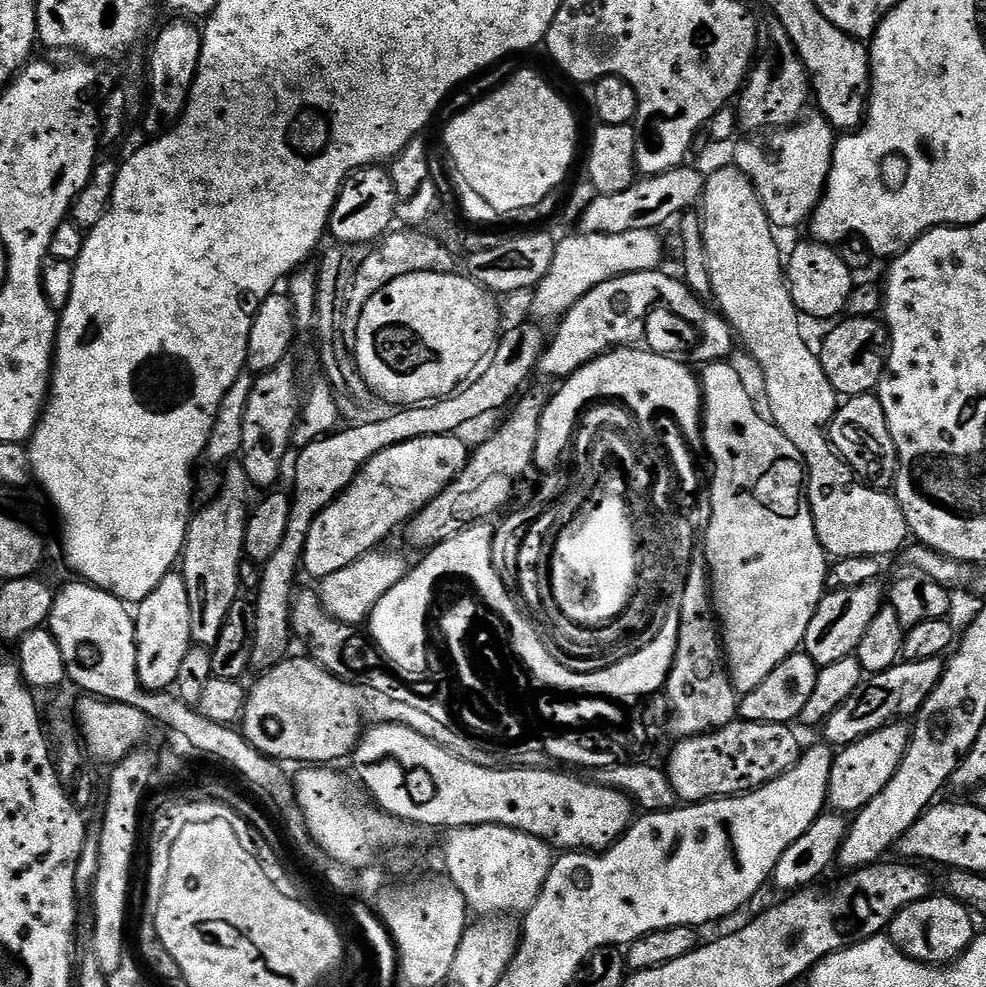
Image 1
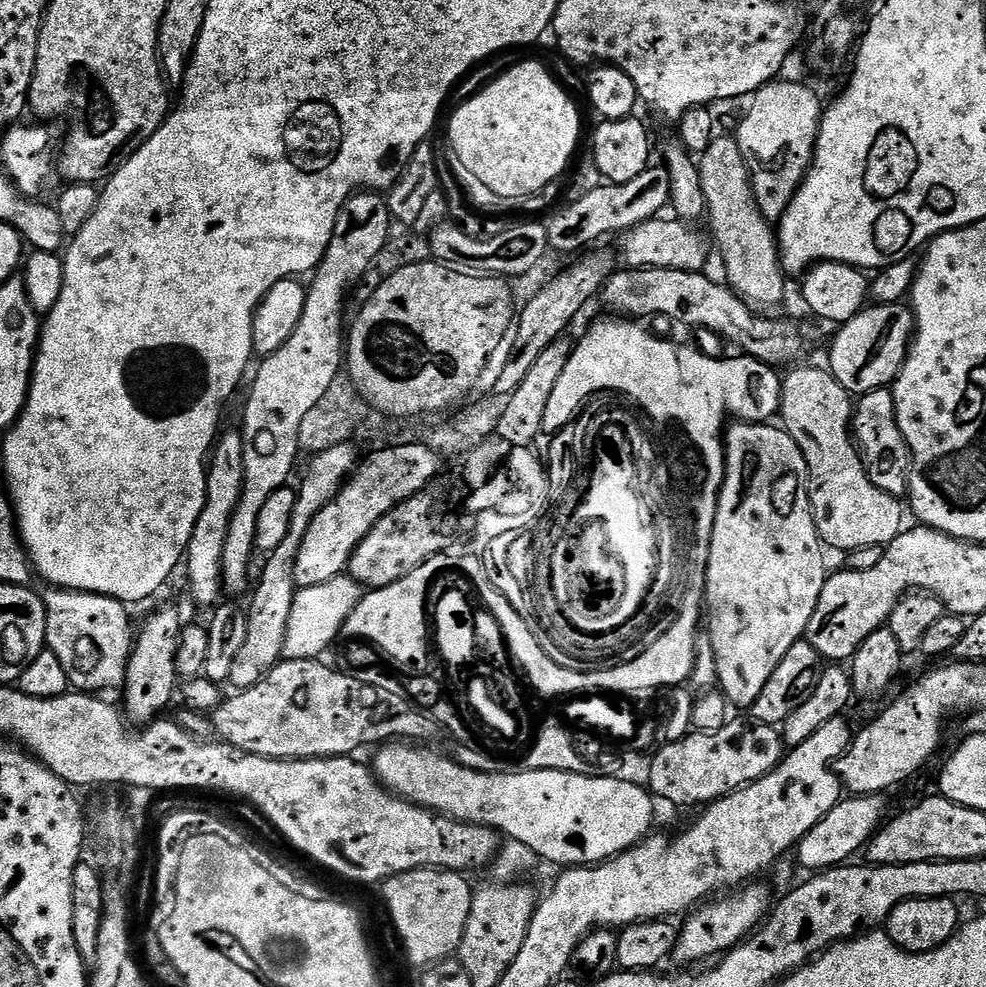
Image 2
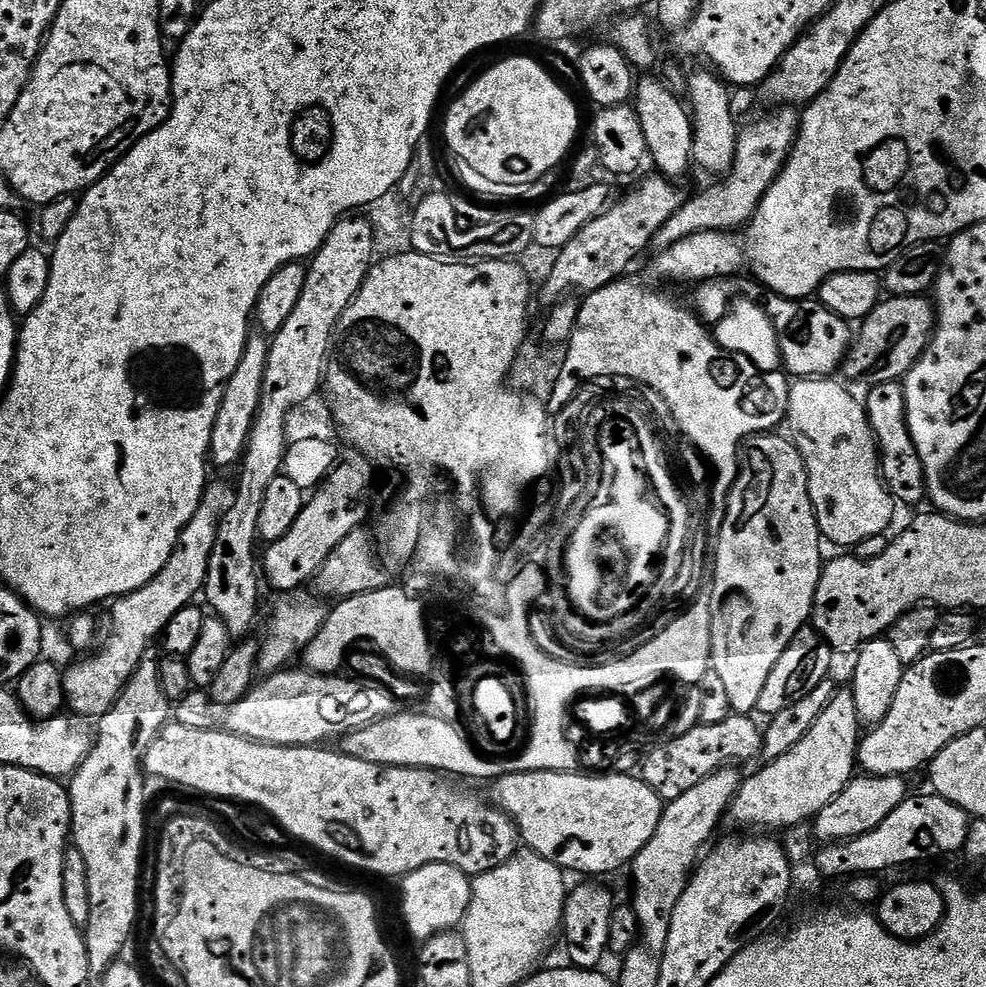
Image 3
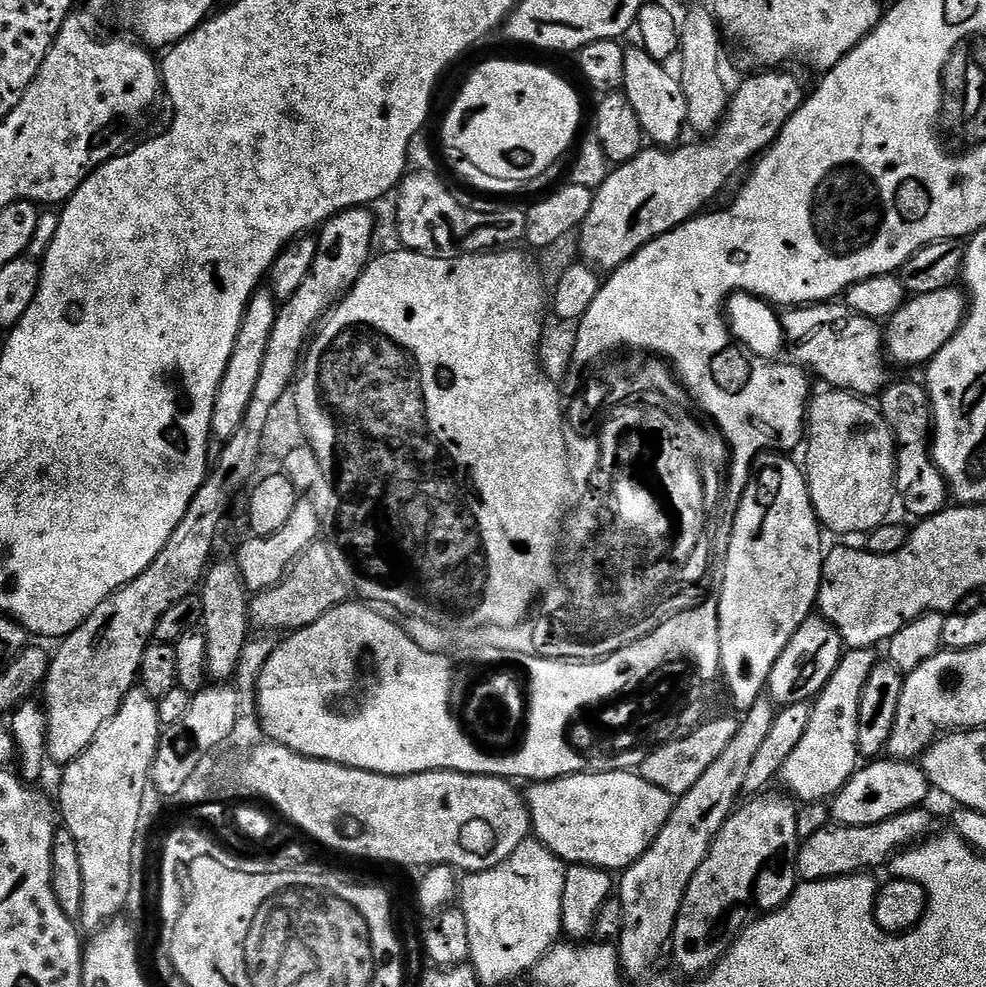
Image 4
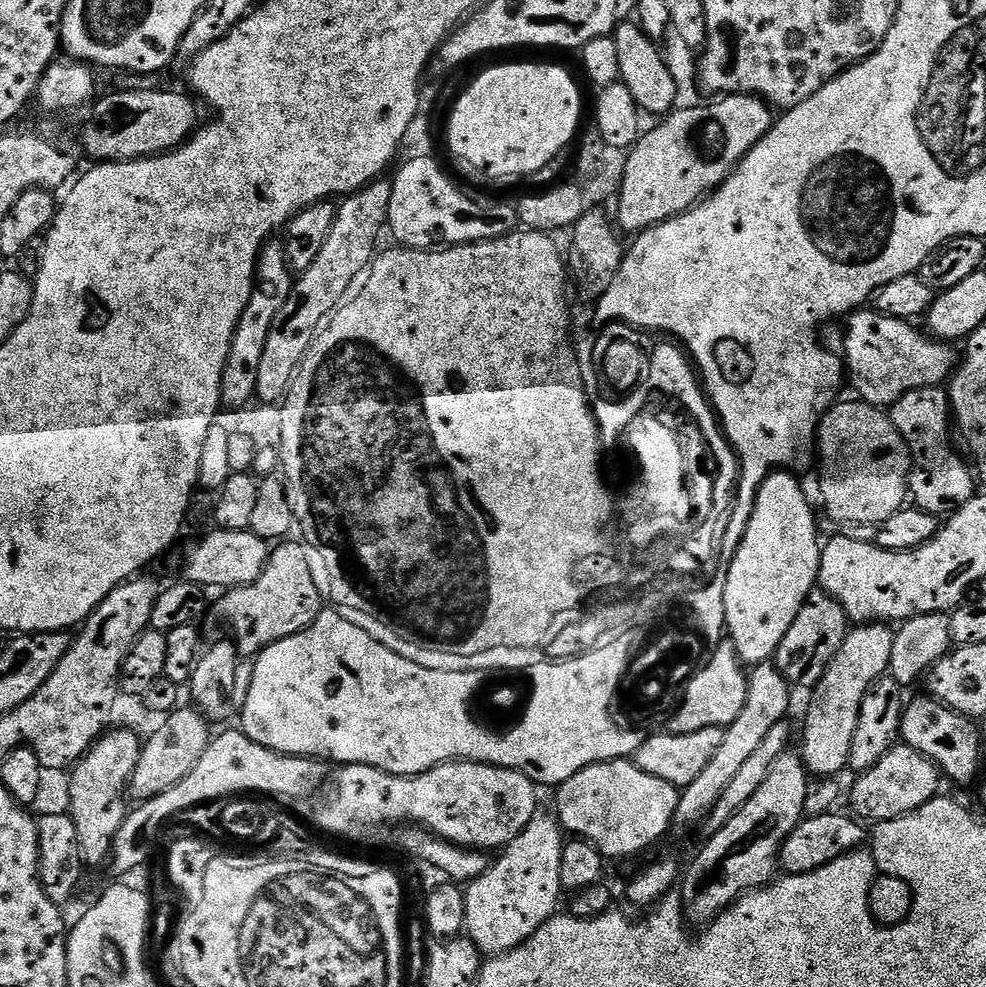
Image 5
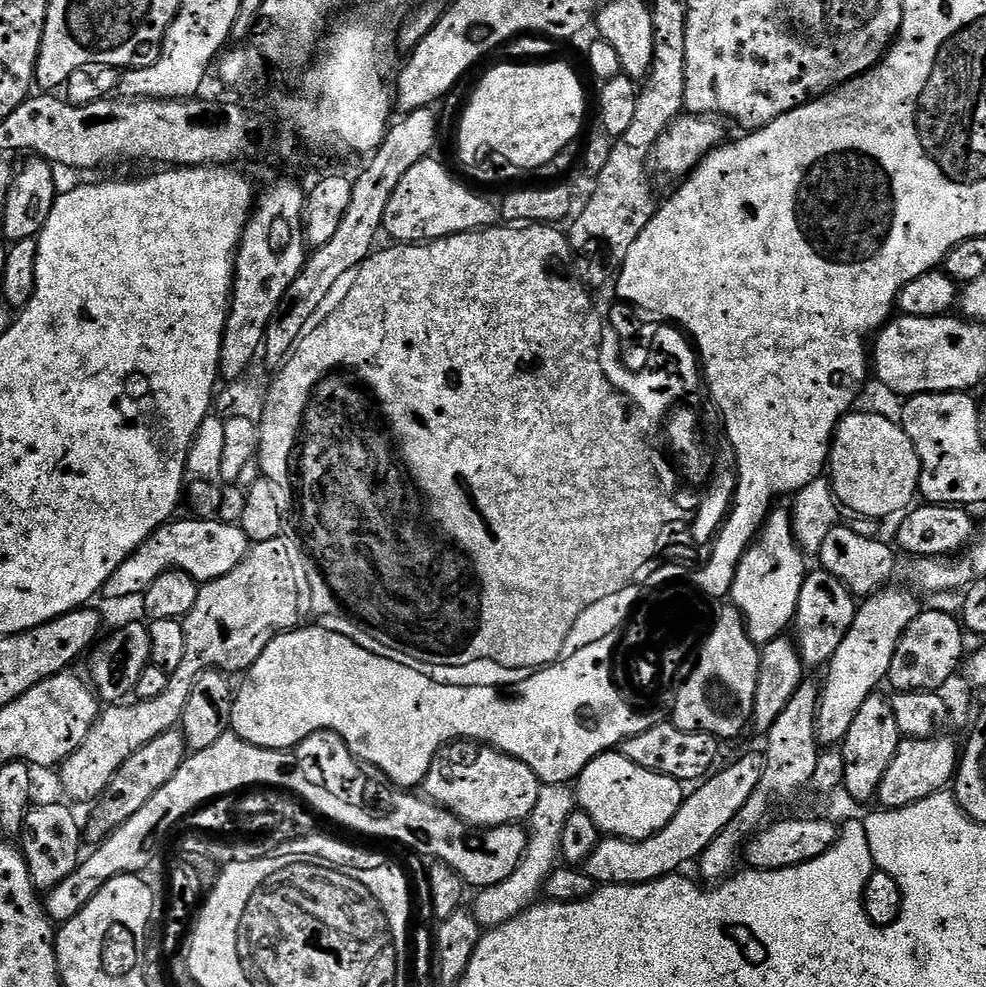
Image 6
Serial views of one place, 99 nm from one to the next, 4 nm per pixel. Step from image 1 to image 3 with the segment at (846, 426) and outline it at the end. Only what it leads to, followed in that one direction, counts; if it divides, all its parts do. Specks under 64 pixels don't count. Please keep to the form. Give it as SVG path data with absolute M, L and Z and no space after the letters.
M900 380L882 382L871 385L867 392L868 421L872 427L872 433L876 435L876 447L880 450L880 475L884 478L884 485L887 486L888 493L901 505L916 504L920 499L923 501L926 496L924 467L922 458L918 458L914 438L910 436L908 429L903 383Z

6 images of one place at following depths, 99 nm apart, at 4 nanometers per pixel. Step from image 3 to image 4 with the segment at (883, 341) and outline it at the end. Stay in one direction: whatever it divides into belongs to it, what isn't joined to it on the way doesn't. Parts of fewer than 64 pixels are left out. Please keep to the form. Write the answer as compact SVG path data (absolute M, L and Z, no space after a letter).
M959 287L934 290L930 294L912 296L905 301L886 324L886 342L889 355L900 364L927 365L954 338L968 311L966 296Z

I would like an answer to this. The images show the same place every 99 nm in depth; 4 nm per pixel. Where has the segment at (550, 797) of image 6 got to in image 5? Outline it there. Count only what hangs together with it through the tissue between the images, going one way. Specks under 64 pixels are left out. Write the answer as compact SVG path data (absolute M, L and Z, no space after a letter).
M538 810L534 818L510 842L507 848L499 853L500 856L476 880L464 888L466 898L466 935L476 943L485 957L501 956L504 952L514 950L520 944L525 944L550 917L557 915L562 895L562 850L566 833L560 827L559 819L551 811Z

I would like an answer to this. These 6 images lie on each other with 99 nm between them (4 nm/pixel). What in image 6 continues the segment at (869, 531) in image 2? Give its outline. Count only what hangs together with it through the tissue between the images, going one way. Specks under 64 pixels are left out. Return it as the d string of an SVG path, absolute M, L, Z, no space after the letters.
M853 410L840 419L832 438L827 471L837 501L847 511L849 508L868 520L884 520L895 512L903 513L920 491L920 459L910 434L893 417L891 420L880 412Z

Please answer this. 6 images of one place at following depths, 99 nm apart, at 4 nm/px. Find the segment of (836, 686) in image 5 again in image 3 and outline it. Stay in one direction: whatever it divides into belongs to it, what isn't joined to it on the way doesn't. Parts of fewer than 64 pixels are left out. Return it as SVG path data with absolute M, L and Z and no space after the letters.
M841 687L794 750L782 754L782 758L767 761L765 768L758 769L741 783L732 799L730 820L732 816L733 822L741 824L744 830L785 830L811 821L854 778L861 739L862 725L854 706L854 694L851 687Z

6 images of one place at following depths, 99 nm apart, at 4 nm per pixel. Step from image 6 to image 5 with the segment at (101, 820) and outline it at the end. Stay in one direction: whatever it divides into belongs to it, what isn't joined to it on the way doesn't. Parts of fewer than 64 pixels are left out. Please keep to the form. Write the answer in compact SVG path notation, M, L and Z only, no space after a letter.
M177 707L167 713L161 719L164 721L153 730L152 737L143 741L138 766L134 768L130 785L130 796L131 799L133 796L133 801L152 800L158 794L170 790L175 784L182 782L182 778L186 778L186 774L190 774L190 770L198 766L198 758L206 754L206 746L210 739L209 721L204 713L195 707L184 707Z

